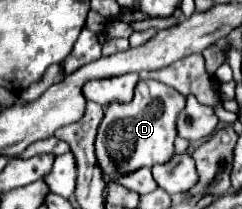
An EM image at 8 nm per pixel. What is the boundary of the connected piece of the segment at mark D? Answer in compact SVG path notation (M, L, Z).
M140 80L134 88L134 100L130 104L106 106L104 120L100 122L96 136L96 156L100 168L112 178L118 178L142 166L164 164L170 160L174 154L176 118L184 104L186 98L174 88L156 80Z

